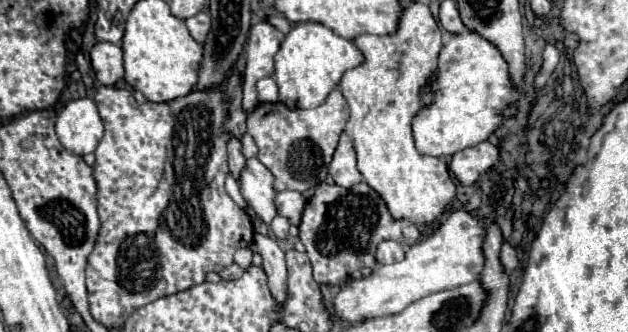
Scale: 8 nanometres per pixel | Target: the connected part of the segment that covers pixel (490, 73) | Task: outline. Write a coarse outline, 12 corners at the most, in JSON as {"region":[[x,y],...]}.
{"region":[[452,35],[420,93],[416,149],[486,141],[520,91],[492,43]]}

